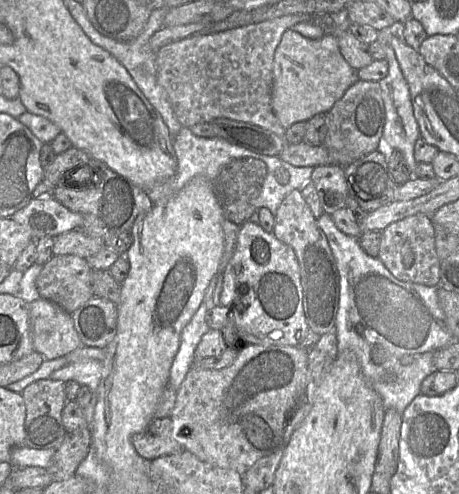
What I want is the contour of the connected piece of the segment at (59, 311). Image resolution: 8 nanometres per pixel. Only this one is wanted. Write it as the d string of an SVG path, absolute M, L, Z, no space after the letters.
M39 298L29 304L33 349L46 360L64 356L78 348L85 347L80 340L72 316L59 305Z

